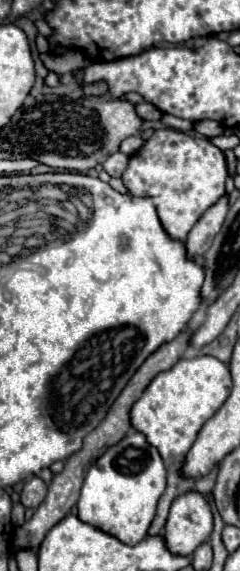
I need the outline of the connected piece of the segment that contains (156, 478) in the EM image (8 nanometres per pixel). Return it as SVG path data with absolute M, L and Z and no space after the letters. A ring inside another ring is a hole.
M131 430L129 434L133 436L125 436L121 442L111 446L89 468L81 488L77 516L83 522L107 534L115 534L115 538L133 546L135 542L141 542L147 536L159 496L165 490L167 470L157 448L153 448L141 432Z

